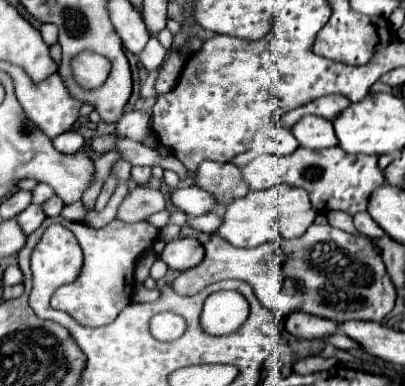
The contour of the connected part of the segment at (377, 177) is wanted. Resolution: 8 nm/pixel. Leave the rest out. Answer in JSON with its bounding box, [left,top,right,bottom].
[243,146,383,216]

